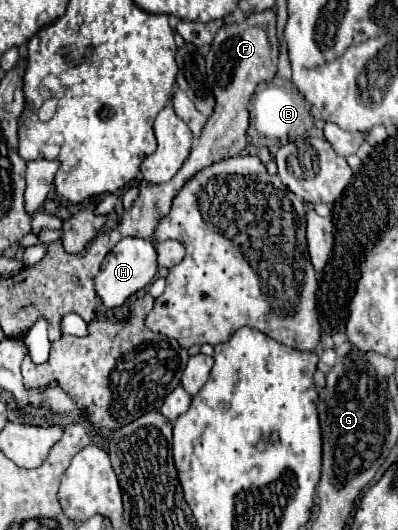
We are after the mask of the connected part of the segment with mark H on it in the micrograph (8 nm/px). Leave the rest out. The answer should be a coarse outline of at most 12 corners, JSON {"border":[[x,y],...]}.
{"border":[[122,238],[94,278],[108,310],[156,276],[150,240]]}

